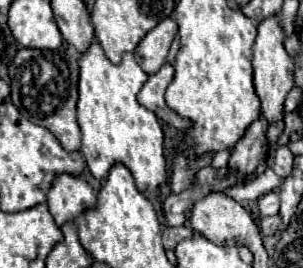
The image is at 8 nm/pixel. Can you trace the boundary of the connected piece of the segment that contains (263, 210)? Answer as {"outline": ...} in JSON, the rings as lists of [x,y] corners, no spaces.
{"outline":[[[270,191],[270,193],[262,195],[258,201],[259,220],[266,215],[276,215],[278,209],[280,209],[280,193],[278,191]]]}

